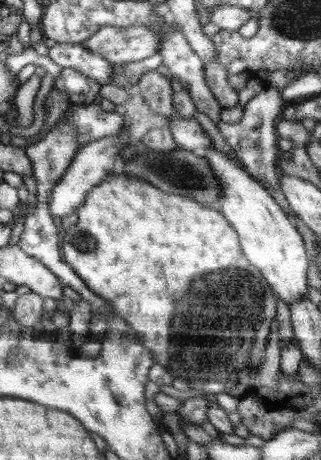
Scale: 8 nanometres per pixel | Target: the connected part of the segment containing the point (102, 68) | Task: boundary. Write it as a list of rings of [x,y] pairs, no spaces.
[[[55,43],[49,56],[53,63],[61,67],[71,67],[95,79],[100,86],[113,85],[111,77],[115,64],[101,54],[93,54],[83,43]]]

